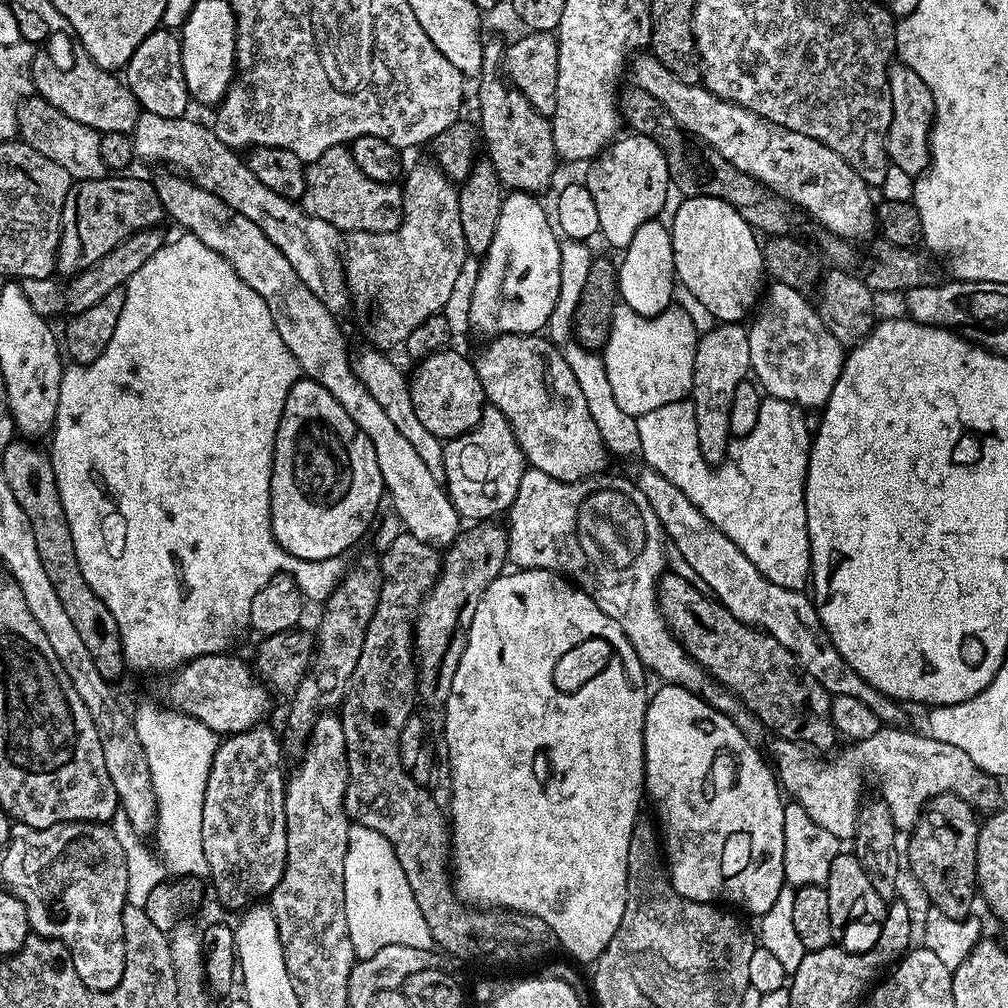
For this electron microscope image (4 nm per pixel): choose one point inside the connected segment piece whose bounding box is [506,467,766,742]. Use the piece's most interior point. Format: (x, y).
(601, 533)

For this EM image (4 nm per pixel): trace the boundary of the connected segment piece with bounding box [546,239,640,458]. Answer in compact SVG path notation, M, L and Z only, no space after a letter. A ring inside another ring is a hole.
M560 240L560 281L558 282L558 302L554 302L554 310L548 319L546 329L547 339L557 346L563 346L562 351L570 370L574 370L574 378L578 378L578 387L586 398L586 410L590 410L590 418L598 426L598 434L602 434L602 442L607 446L609 453L616 456L640 456L640 439L636 417L626 414L618 406L614 398L614 390L610 390L610 378L606 378L604 357L600 352L591 352L575 342L573 339L572 319L574 310L578 308L578 298L582 298L582 289L586 287L586 278L590 275L590 266L594 253L588 249L589 245L583 240Z

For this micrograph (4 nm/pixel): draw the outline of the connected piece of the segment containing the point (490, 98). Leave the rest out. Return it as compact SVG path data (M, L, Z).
M503 75L487 76L479 81L478 119L478 131L486 148L488 144L487 159L491 160L505 189L540 194L551 182L558 163L551 119L537 112L534 105L515 86L509 84Z

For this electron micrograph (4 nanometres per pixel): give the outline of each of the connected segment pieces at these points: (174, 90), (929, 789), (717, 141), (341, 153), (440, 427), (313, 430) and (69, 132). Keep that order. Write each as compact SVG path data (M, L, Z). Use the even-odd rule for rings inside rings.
M156 29L137 44L130 62L124 67L124 74L124 83L143 111L175 120L187 115L192 99L182 71L180 40L171 29Z
M882 726L878 734L847 745L848 749L837 760L815 760L807 747L789 740L773 739L770 764L783 791L822 826L842 842L855 837L856 822L862 805L860 798L860 768L876 776L879 795L888 804L897 829L911 830L920 821L925 804L935 796L952 792L960 796L973 809L991 809L996 800L997 781L982 772L970 754L938 742L927 734L917 734L904 726ZM905 728L905 729L904 729ZM908 731L908 732L907 732ZM812 755L812 756L811 756Z
M651 54L637 55L631 61L630 72L636 75L635 83L638 87L646 90L646 94L654 94L654 98L658 98L658 102L662 102L662 106L666 106L666 110L674 114L674 118L685 130L704 141L707 147L718 150L718 154L722 154L726 162L750 174L761 184L772 189L776 195L783 196L797 209L805 208L821 224L819 227L823 231L831 232L833 236L838 236L845 242L864 240L871 232L873 234L877 231L877 205L874 199L872 200L873 189L848 165L846 158L842 158L842 154L838 154L830 146L801 132L771 124L769 120L763 120L758 114L716 96L700 84L682 82L682 78L670 74L670 70L666 70L666 66L662 66L662 62L658 62L658 58Z
M344 146L326 150L326 154L305 167L302 207L314 218L322 218L322 222L330 222L345 233L389 232L404 218L401 189L395 183L383 184L366 178L358 170L351 151Z
M452 351L435 352L419 361L415 365L416 373L411 373L408 381L410 398L414 402L418 419L441 442L464 435L478 426L486 405L475 363L469 357L467 360L462 353Z
M307 378L296 380L290 386L290 394L286 394L286 406L282 406L272 455L270 518L277 542L303 560L344 556L351 544L363 538L380 508L380 499L383 501L385 496L382 470L378 470L378 458L370 438L362 434L354 418L342 410L342 402L326 386Z
M33 94L21 100L20 109L16 112L16 127L23 143L38 150L38 154L46 154L50 162L58 162L58 166L62 166L62 170L66 170L66 174L70 174L73 181L101 180L105 176L106 169L100 145L101 133L68 118L43 97Z

